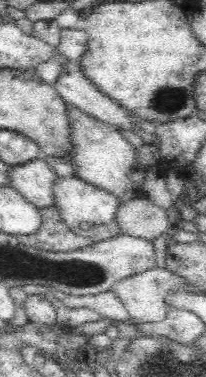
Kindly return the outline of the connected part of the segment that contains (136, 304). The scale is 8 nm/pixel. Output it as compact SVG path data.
M156 267L116 283L112 291L134 321L140 324L160 323L171 311L165 301L169 291L172 291L171 287L185 283L184 278Z

